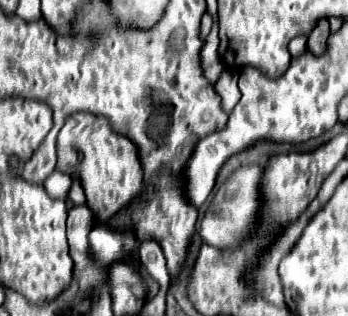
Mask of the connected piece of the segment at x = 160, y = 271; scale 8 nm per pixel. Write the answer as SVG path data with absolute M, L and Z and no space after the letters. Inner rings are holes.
M148 240L148 242L142 242L142 244L140 244L140 262L142 262L142 266L148 270L148 274L150 274L162 288L168 286L170 274L168 274L166 258L164 258L162 248L158 246L158 242Z

